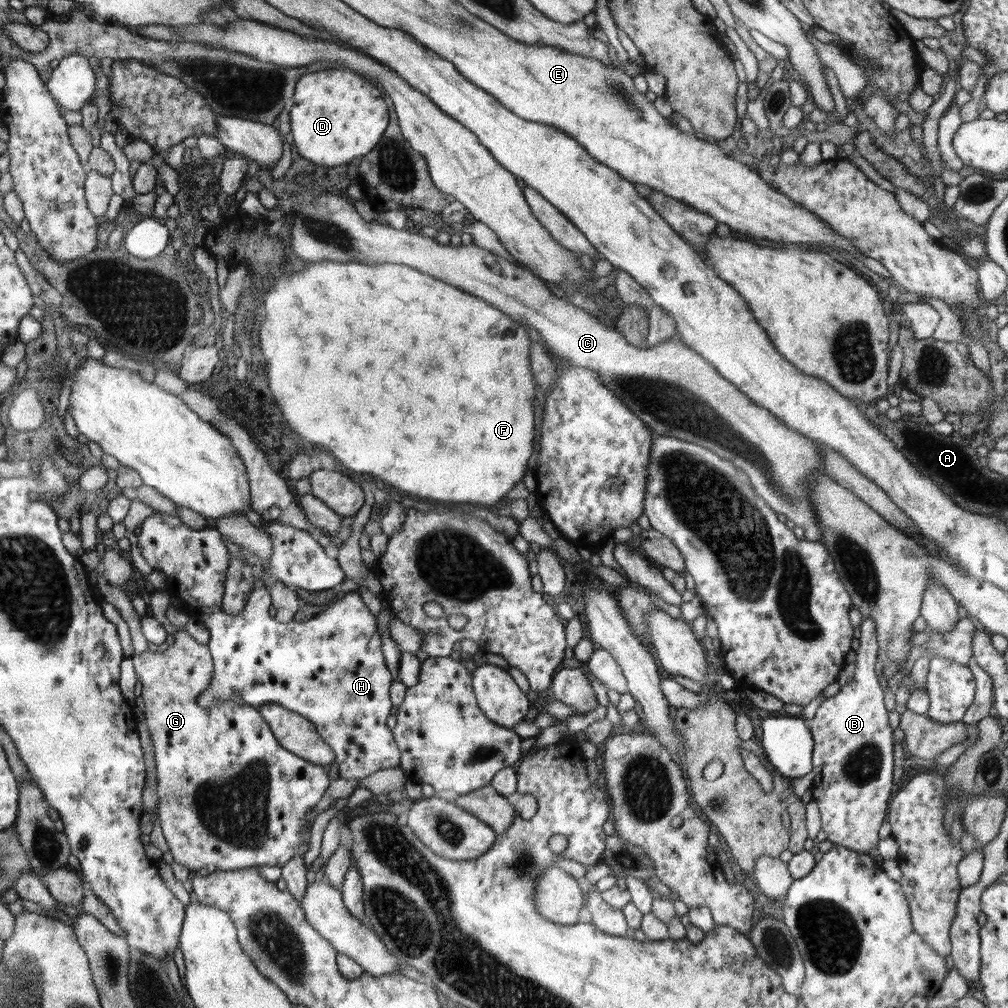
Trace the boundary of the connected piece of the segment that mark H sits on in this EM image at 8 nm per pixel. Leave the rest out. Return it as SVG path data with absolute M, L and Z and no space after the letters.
M158 511L140 526L138 548L153 570L167 576L166 586L172 597L181 600L185 612L194 616L210 631L207 644L215 668L212 680L196 698L202 708L218 701L230 701L238 693L244 703L259 708L266 703L277 704L307 718L315 724L322 740L332 748L338 764L339 778L362 780L381 768L396 768L401 752L397 747L386 718L392 712L390 687L392 674L382 655L382 640L376 616L382 611L382 600L364 585L346 593L324 612L306 621L278 621L268 613L271 594L262 580L255 580L248 602L238 614L226 614L221 609L225 589L225 572L230 566L230 554L219 530L207 526L202 530L188 528L177 516Z

